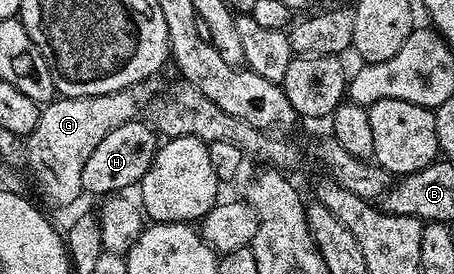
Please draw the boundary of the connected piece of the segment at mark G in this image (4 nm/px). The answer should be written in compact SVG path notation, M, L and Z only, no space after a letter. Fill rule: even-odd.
M139 83L102 96L61 96L41 108L35 130L24 141L23 156L33 167L33 180L38 190L55 207L65 208L82 199L81 175L87 158L91 158L91 150L95 150L115 126L123 126L123 122L138 115L137 96L142 102L151 96L145 87L144 83Z

